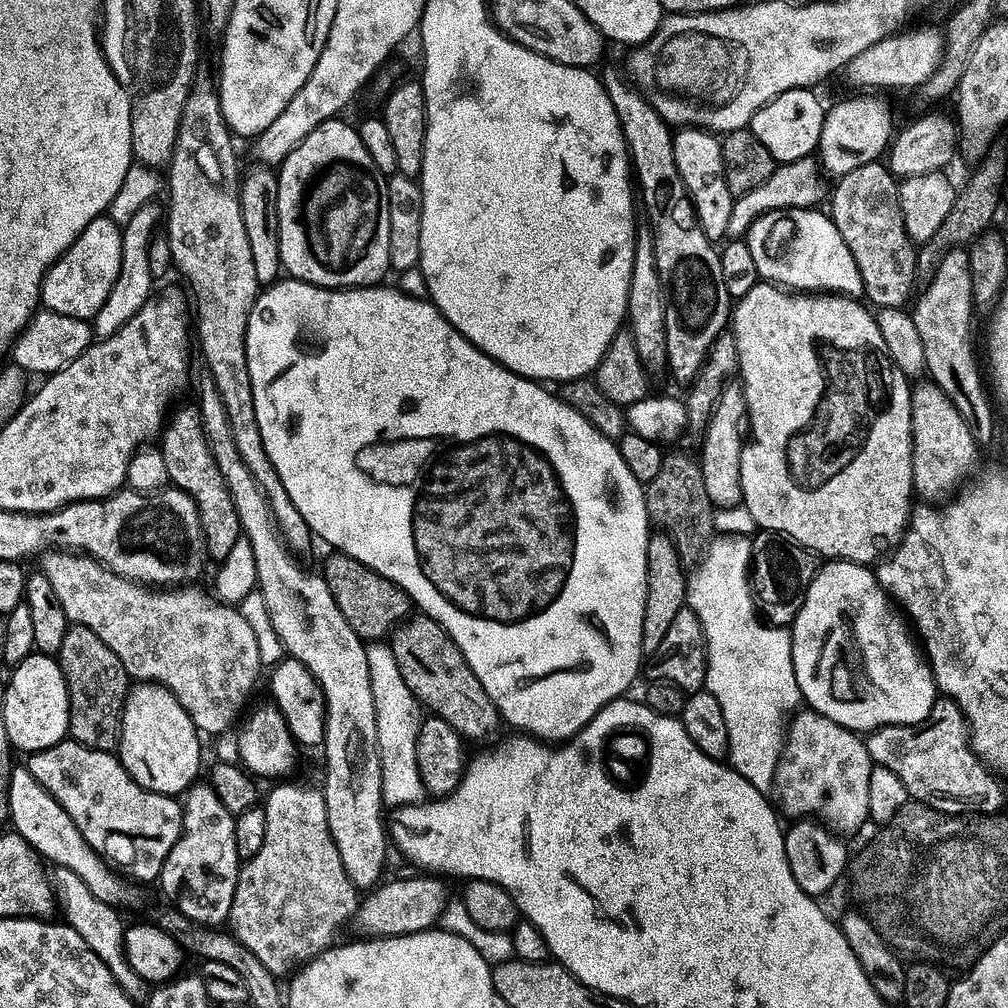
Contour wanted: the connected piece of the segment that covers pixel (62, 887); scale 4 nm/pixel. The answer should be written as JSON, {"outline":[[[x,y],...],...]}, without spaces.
{"outline":[[[53,867],[50,872],[50,883],[52,891],[56,894],[56,907],[59,915],[64,915],[61,917],[71,928],[78,930],[82,938],[86,938],[94,954],[98,954],[98,958],[106,962],[110,974],[114,974],[118,986],[122,986],[127,996],[137,1002],[143,1001],[149,995],[150,988],[143,978],[134,972],[127,960],[127,951],[124,949],[126,923],[124,924],[123,918],[119,916],[121,913],[115,907],[107,905],[106,902],[99,901],[85,882],[82,882],[82,878],[71,870]]]}

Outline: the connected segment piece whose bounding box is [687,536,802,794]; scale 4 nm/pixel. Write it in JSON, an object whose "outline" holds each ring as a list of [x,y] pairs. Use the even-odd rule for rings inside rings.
{"outline":[[[724,536],[713,539],[708,545],[708,551],[704,553],[702,559],[695,565],[694,571],[691,573],[688,582],[688,603],[687,607],[692,609],[694,614],[698,614],[698,618],[702,622],[702,630],[706,634],[706,642],[708,643],[708,659],[716,662],[716,660],[724,660],[724,664],[728,668],[732,668],[736,664],[736,660],[740,660],[740,664],[744,668],[748,668],[752,664],[752,660],[760,660],[760,680],[756,680],[753,684],[715,684],[709,683],[706,690],[710,694],[714,694],[714,698],[718,698],[718,706],[722,706],[722,714],[726,718],[726,730],[730,730],[730,750],[728,751],[729,767],[740,773],[752,786],[759,792],[765,794],[771,793],[775,789],[777,766],[780,765],[780,757],[784,754],[784,745],[786,743],[786,720],[784,724],[784,715],[787,712],[795,713],[801,707],[802,697],[800,695],[800,687],[798,686],[798,678],[794,670],[794,658],[792,657],[792,633],[788,628],[775,627],[762,619],[761,613],[758,611],[757,601],[754,599],[754,593],[750,583],[750,565],[752,563],[752,540],[744,536]]]}

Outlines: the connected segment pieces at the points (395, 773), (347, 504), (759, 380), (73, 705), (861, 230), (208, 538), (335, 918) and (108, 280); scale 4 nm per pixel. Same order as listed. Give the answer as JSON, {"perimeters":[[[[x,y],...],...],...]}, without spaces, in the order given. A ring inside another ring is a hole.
{"perimeters":[[[[372,642],[367,645],[370,662],[370,682],[374,690],[376,703],[376,721],[378,722],[378,746],[382,758],[382,778],[384,779],[384,803],[389,809],[408,808],[411,804],[419,804],[426,793],[422,774],[418,770],[418,734],[422,723],[422,705],[402,678],[399,664],[395,660],[391,647],[384,642]]],[[[291,278],[281,279],[267,290],[261,291],[254,310],[250,314],[248,323],[248,337],[246,338],[246,354],[250,366],[250,382],[254,386],[254,406],[258,414],[258,430],[262,430],[262,442],[266,446],[269,462],[278,470],[278,478],[286,488],[290,501],[298,508],[302,517],[309,524],[313,537],[325,540],[337,553],[354,558],[362,562],[370,570],[382,574],[390,582],[394,582],[407,592],[413,605],[425,617],[444,628],[446,634],[457,644],[465,655],[470,669],[478,676],[478,681],[486,688],[486,693],[493,700],[493,705],[503,717],[503,723],[512,727],[520,734],[527,734],[541,742],[551,742],[559,746],[573,740],[592,719],[598,715],[610,702],[621,699],[624,692],[636,680],[640,672],[640,663],[646,660],[644,643],[642,642],[642,622],[646,618],[646,594],[648,593],[648,542],[650,539],[650,521],[648,519],[648,498],[645,485],[630,474],[626,462],[622,462],[619,447],[613,441],[607,440],[582,414],[578,414],[565,404],[559,395],[551,396],[547,387],[541,386],[535,380],[525,380],[516,376],[508,368],[503,368],[496,360],[491,360],[484,352],[479,352],[472,343],[458,331],[450,321],[437,310],[435,304],[427,299],[415,300],[404,292],[395,292],[389,286],[374,288],[354,288],[351,290],[333,290],[331,288],[315,288],[312,284],[303,284],[301,280]]],[[[761,282],[754,286],[754,290],[750,290],[750,294],[746,294],[746,298],[738,301],[734,308],[734,331],[736,341],[738,342],[738,354],[740,355],[740,367],[738,369],[739,379],[742,381],[744,389],[744,397],[748,403],[748,419],[750,425],[750,434],[758,434],[758,436],[750,436],[750,439],[744,445],[744,453],[742,454],[742,501],[743,507],[748,507],[748,512],[754,519],[760,523],[759,527],[766,532],[780,532],[784,536],[788,536],[794,542],[798,542],[802,547],[807,548],[809,552],[817,557],[827,558],[829,561],[845,560],[847,564],[862,564],[865,566],[875,565],[877,562],[883,561],[899,545],[904,539],[904,533],[909,531],[912,513],[914,511],[914,485],[912,483],[912,390],[913,385],[910,383],[909,377],[897,372],[896,365],[892,363],[892,359],[888,357],[886,352],[886,342],[882,342],[882,330],[878,330],[878,322],[875,315],[865,307],[859,299],[849,299],[847,296],[839,294],[797,294],[795,291],[785,290],[777,287],[772,283]]],[[[81,624],[71,625],[62,642],[62,650],[56,658],[60,664],[63,676],[66,678],[68,697],[70,698],[69,737],[86,746],[87,749],[99,752],[113,753],[119,747],[121,718],[124,715],[125,702],[132,689],[132,679],[129,672],[118,658],[118,654],[106,645],[98,634]]],[[[877,162],[864,165],[861,169],[846,174],[838,180],[836,186],[836,193],[833,196],[831,193],[830,196],[830,204],[832,200],[830,217],[837,224],[839,233],[845,238],[846,244],[854,256],[854,261],[858,264],[858,270],[862,274],[862,282],[865,283],[864,295],[867,303],[869,305],[876,304],[877,309],[904,308],[907,305],[907,300],[911,301],[917,291],[918,248],[908,237],[906,222],[902,218],[900,184],[897,177],[893,176],[883,163]]],[[[199,407],[179,408],[171,413],[162,433],[162,451],[166,458],[168,479],[171,487],[181,488],[198,506],[209,557],[213,561],[223,562],[242,536],[238,510],[226,486],[226,478],[222,478],[222,470],[214,458],[212,447],[208,444]]],[[[288,782],[277,783],[280,785],[269,796],[267,793],[266,803],[263,805],[263,810],[266,814],[266,843],[262,845],[262,850],[258,850],[258,854],[252,860],[247,861],[240,869],[238,890],[234,894],[234,906],[232,907],[232,918],[230,921],[231,935],[235,936],[246,950],[250,950],[250,954],[254,954],[254,958],[258,958],[258,962],[262,962],[262,966],[266,966],[266,970],[270,970],[270,974],[277,978],[283,978],[283,976],[285,978],[291,977],[297,970],[303,968],[311,960],[316,959],[317,956],[321,956],[323,952],[333,947],[337,943],[336,935],[347,924],[351,925],[355,921],[362,901],[361,893],[350,882],[350,878],[346,874],[346,866],[342,866],[342,854],[338,854],[338,846],[334,846],[334,838],[330,834],[330,822],[328,821],[328,811],[326,810],[323,791],[319,787],[303,788],[300,784],[284,783]]],[[[101,218],[90,226],[70,246],[70,250],[46,274],[40,291],[43,307],[54,314],[84,321],[95,321],[96,315],[106,306],[110,292],[122,274],[124,234],[112,219]]]]}

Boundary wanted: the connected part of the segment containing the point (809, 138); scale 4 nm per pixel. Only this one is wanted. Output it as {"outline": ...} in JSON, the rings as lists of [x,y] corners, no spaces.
{"outline":[[[799,88],[790,90],[774,102],[762,106],[758,114],[754,114],[750,131],[774,154],[777,165],[793,164],[799,160],[807,160],[817,155],[822,138],[822,130],[826,113],[826,105],[816,97],[815,91]]]}

